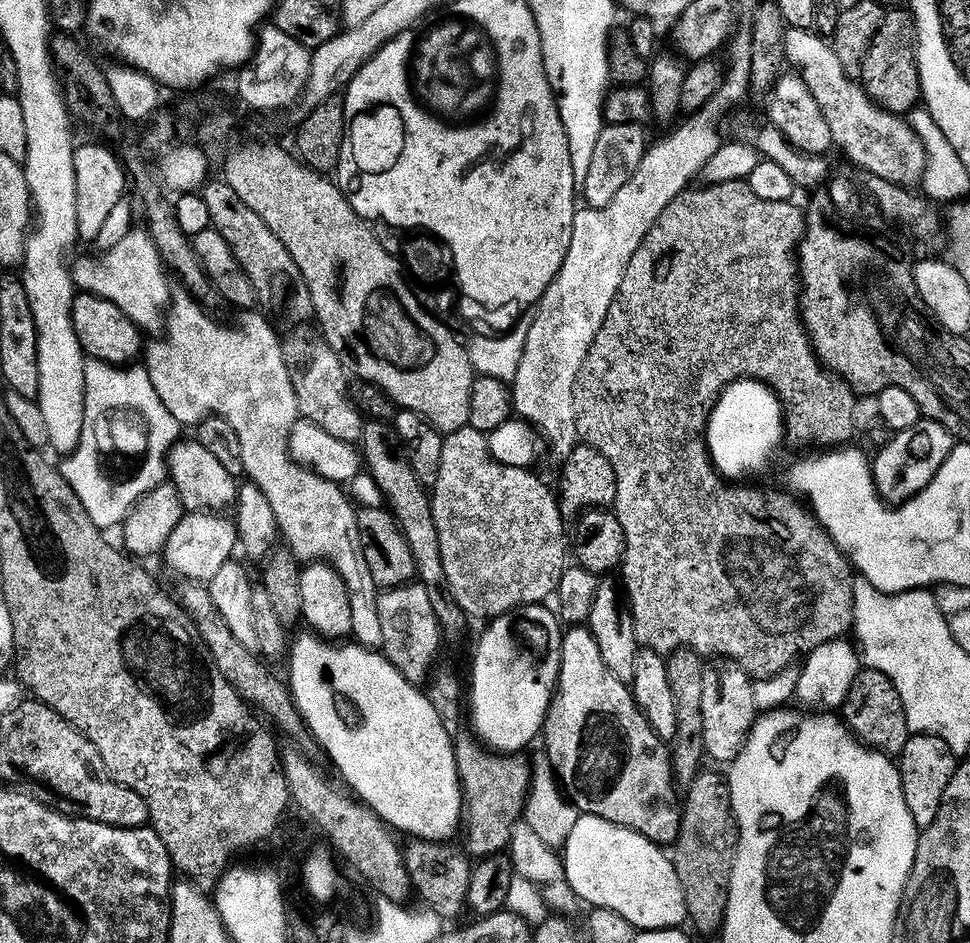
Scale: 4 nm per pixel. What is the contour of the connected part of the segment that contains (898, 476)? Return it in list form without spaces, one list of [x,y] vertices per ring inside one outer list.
[[[920,419],[914,426],[906,426],[906,430],[895,433],[890,442],[879,445],[880,452],[871,457],[872,481],[881,500],[899,502],[908,500],[918,494],[934,478],[934,474],[942,466],[942,462],[954,447],[954,437],[938,422]]]

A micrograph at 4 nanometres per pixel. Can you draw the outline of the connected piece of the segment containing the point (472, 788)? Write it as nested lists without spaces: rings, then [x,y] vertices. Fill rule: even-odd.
[[[471,735],[468,736],[457,739],[454,744],[456,765],[460,771],[460,787],[464,789],[462,848],[472,858],[495,856],[507,849],[512,828],[523,817],[532,778],[530,764],[520,754],[485,750],[474,743]]]

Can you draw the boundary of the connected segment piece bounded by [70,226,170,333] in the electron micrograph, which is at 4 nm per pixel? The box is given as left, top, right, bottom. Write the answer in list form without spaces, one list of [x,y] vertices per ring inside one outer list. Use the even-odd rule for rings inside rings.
[[[132,226],[126,236],[104,250],[100,258],[101,260],[73,259],[70,264],[73,285],[114,302],[114,306],[118,306],[118,310],[122,310],[122,314],[129,316],[136,327],[145,333],[159,333],[165,327],[166,309],[170,301],[170,276],[147,231],[143,227]]]

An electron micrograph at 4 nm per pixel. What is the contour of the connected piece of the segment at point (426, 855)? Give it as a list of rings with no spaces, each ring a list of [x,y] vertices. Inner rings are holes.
[[[412,838],[403,845],[402,853],[408,877],[414,892],[425,900],[427,911],[435,912],[441,921],[452,920],[461,911],[465,911],[470,890],[470,874],[472,864],[469,857],[459,847],[438,840],[421,840]]]

